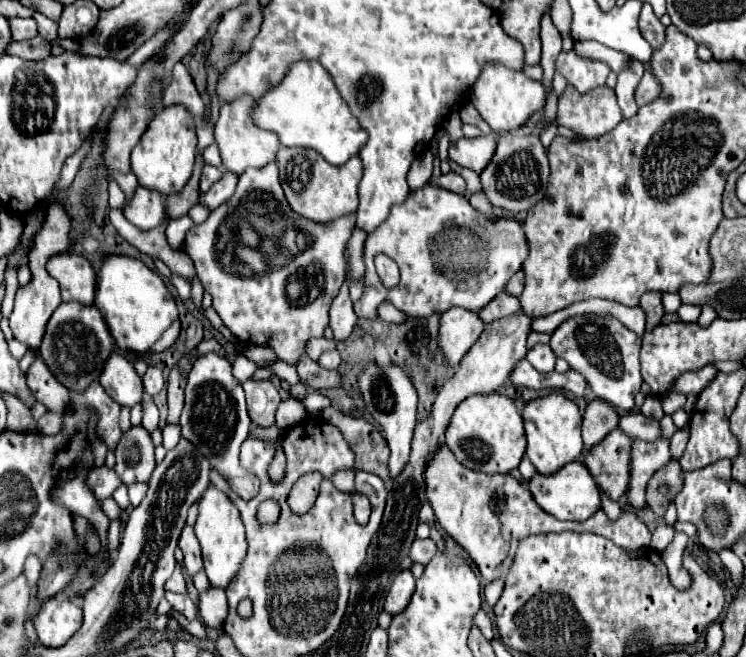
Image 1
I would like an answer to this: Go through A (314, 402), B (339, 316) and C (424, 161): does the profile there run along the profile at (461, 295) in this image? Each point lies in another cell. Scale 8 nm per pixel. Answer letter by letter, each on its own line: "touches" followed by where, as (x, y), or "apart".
A: apart
B: touches (355, 311)
C: touches (420, 187)

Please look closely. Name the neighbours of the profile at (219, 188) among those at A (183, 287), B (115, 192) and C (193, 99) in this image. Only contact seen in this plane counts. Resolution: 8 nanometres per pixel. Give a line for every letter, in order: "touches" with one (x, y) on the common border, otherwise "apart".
A: apart
B: apart
C: apart

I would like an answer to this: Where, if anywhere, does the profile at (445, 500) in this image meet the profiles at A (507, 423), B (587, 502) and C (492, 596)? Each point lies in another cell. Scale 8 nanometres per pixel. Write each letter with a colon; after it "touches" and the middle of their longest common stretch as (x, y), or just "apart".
A: touches (467, 467)
B: touches (534, 499)
C: touches (492, 580)

